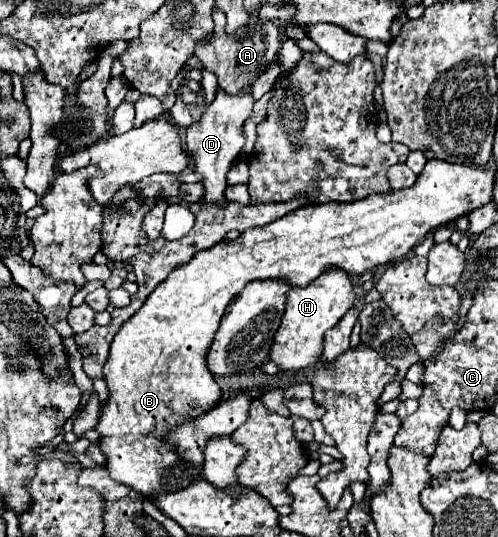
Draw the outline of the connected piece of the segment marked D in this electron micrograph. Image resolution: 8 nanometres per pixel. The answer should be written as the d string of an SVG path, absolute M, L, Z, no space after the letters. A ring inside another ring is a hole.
M247 87L241 95L227 95L223 89L217 89L213 103L207 107L203 117L199 121L195 121L195 125L189 125L185 129L185 133L187 133L185 141L187 141L187 149L193 157L193 163L195 163L195 171L203 175L203 185L205 185L203 201L217 201L217 203L225 201L223 199L225 197L223 191L227 187L225 175L245 145L243 123L247 117L251 117L253 103L255 101L251 97L251 87Z

